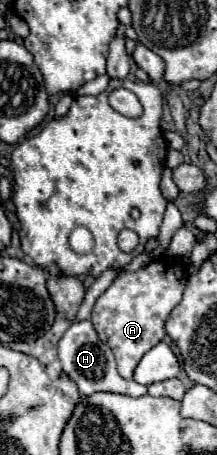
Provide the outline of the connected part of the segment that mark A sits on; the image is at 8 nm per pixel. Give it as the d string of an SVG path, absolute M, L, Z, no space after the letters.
M162 257L134 273L122 273L96 299L92 309L92 323L96 325L102 341L112 349L118 373L124 379L132 379L142 355L164 339L166 319L170 317L170 311L180 303L186 279L186 271L180 267L180 263Z

